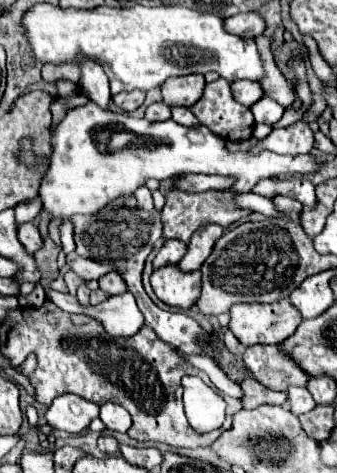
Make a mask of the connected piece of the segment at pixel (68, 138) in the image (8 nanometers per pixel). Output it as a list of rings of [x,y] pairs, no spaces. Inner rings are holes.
[[[93,102],[85,106],[69,108],[65,112],[65,118],[55,128],[50,128],[50,136],[52,152],[39,186],[39,198],[43,202],[43,208],[41,214],[35,218],[35,222],[37,224],[41,222],[43,212],[51,216],[49,222],[61,218],[59,234],[61,234],[65,254],[75,250],[75,234],[71,222],[73,214],[97,214],[115,198],[131,196],[149,178],[165,180],[183,172],[221,174],[235,180],[235,184],[229,190],[251,192],[251,188],[263,178],[293,176],[293,174],[305,174],[317,170],[317,162],[313,162],[311,154],[281,156],[271,150],[263,150],[257,154],[253,154],[251,150],[231,152],[225,146],[225,140],[203,124],[181,126],[175,120],[147,122],[145,118],[131,118],[131,116],[119,116],[115,112],[103,112]],[[103,128],[109,128],[111,132],[113,130],[137,132],[141,144],[127,146],[117,152],[99,152],[95,142],[95,132]],[[97,172],[101,172],[101,176],[97,176]]]

